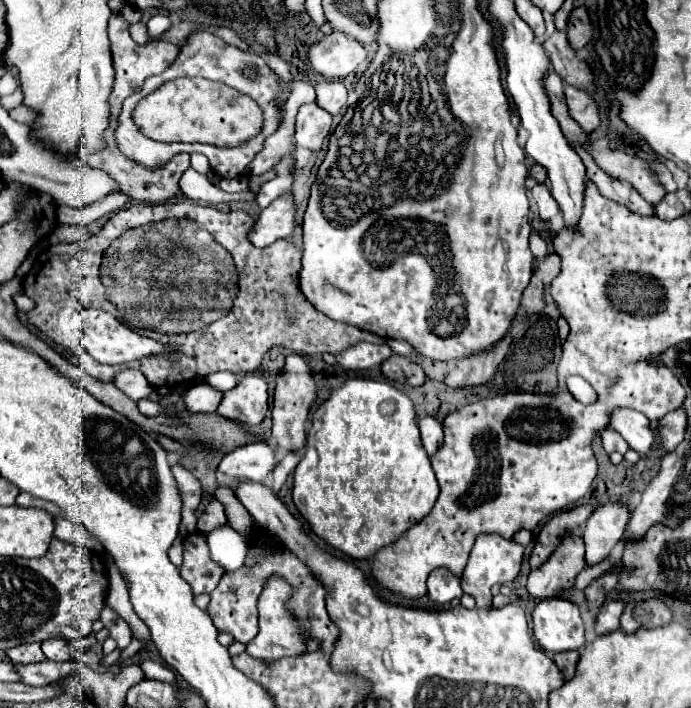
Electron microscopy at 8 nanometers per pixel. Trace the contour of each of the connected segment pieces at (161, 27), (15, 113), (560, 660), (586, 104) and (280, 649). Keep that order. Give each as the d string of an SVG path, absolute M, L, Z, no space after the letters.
M154 14L154 16L148 20L146 26L148 26L150 36L162 36L162 32L170 28L170 20L168 20L168 16L164 16L164 14Z
M24 104L18 106L18 108L14 108L14 110L10 110L10 116L12 116L16 122L24 122L24 124L36 122L36 114L34 114L30 108L26 108Z
M558 652L558 654L554 654L554 662L560 668L560 672L564 674L564 678L570 680L574 676L574 670L578 664L578 652Z
M566 86L566 102L570 108L570 116L580 124L580 128L590 134L600 126L600 116L598 116L598 106L592 100L592 96L584 90L578 90L574 86Z
M270 576L264 584L264 590L258 598L258 618L260 618L260 632L254 640L246 644L246 652L254 658L262 660L278 660L284 656L300 656L306 652L306 632L300 628L300 622L294 618L292 610L288 610L288 602L292 598L292 586L282 576Z

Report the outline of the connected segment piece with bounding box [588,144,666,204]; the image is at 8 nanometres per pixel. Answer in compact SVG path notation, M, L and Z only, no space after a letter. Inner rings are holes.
M590 144L588 150L592 150L592 156L600 164L600 168L604 168L614 178L628 180L640 192L640 196L644 196L644 200L648 200L650 204L656 204L664 198L666 190L664 186L660 186L660 180L648 162L624 154L620 150L596 150Z

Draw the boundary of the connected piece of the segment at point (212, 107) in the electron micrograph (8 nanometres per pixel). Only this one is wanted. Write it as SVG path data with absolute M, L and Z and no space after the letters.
M176 78L164 82L142 98L132 120L146 138L156 142L208 142L214 146L238 146L260 132L260 110L252 98L220 82L202 78Z

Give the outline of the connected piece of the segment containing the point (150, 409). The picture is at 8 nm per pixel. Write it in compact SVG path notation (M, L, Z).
M148 398L140 400L140 402L138 402L138 408L140 408L140 412L142 412L144 416L158 416L158 414L160 414L160 404L154 402L154 400L148 400Z

